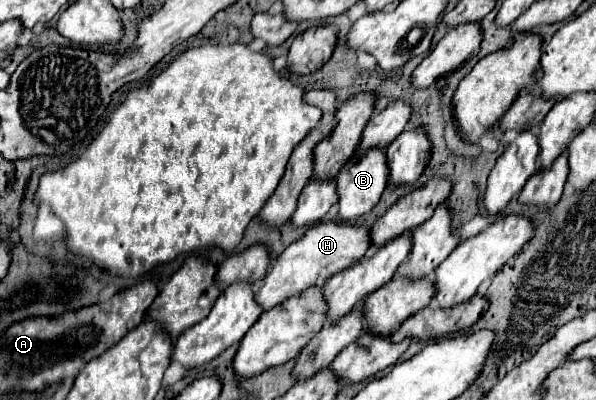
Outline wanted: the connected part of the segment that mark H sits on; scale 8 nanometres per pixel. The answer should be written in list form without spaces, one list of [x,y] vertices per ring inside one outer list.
[[[323,221],[319,225],[313,225],[311,229],[307,229],[307,233],[299,241],[291,243],[275,259],[271,271],[265,275],[259,289],[255,291],[255,301],[263,311],[269,311],[269,309],[281,305],[285,299],[289,299],[293,295],[301,295],[305,289],[315,287],[317,283],[347,269],[351,263],[361,259],[369,247],[371,247],[369,227],[339,223],[339,221],[337,223]]]

